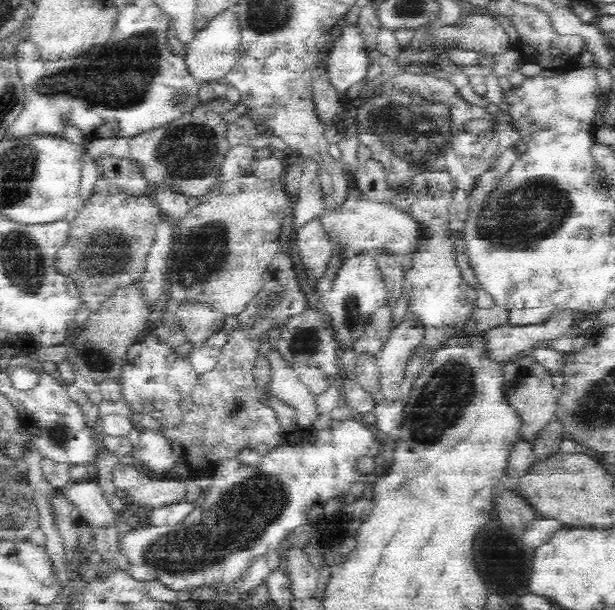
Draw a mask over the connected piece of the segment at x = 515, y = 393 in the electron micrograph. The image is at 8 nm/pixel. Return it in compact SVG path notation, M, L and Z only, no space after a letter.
M529 354L504 363L501 369L501 393L504 393L505 402L517 413L520 440L532 442L543 427L554 421L558 390L552 382L552 373Z

